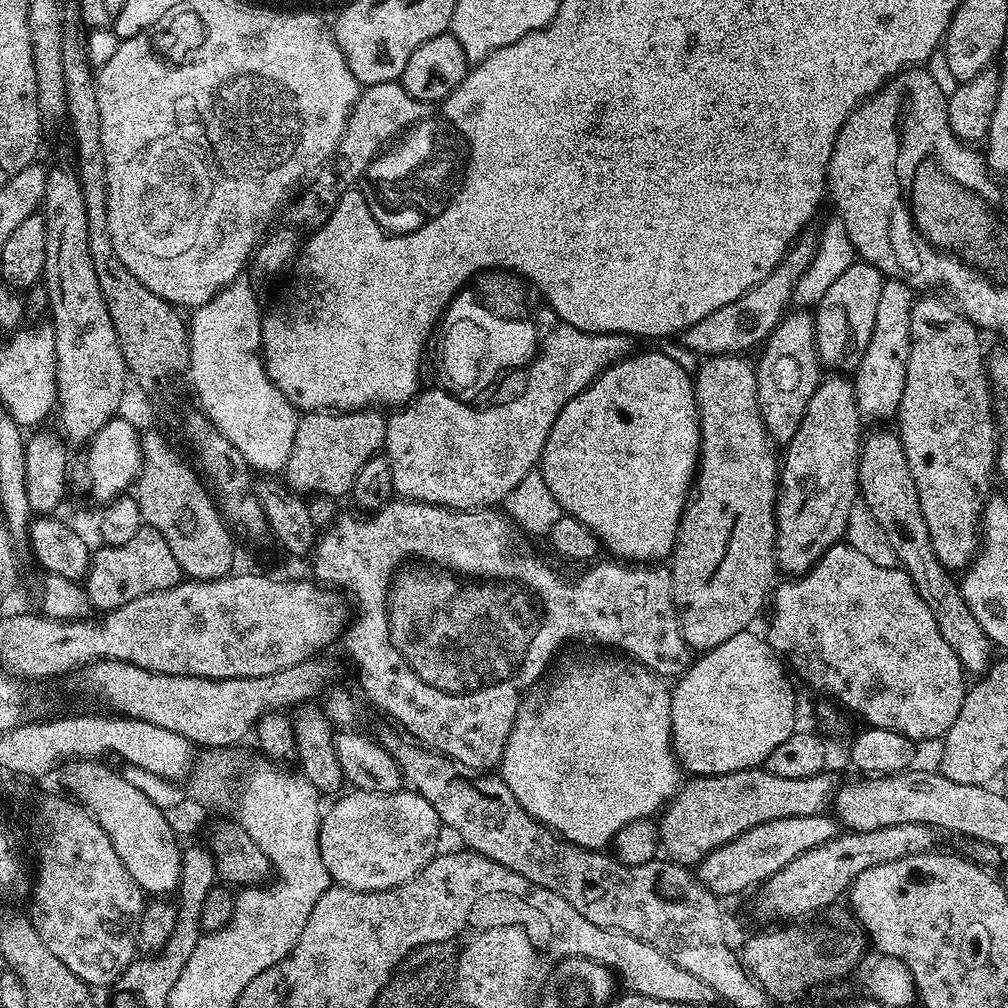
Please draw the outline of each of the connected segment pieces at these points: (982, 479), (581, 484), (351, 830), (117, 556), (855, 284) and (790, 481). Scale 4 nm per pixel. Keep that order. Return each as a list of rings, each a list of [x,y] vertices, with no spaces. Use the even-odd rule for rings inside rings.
[[[924,294],[924,296],[915,301],[912,306],[912,317],[910,318],[910,358],[906,362],[906,386],[902,390],[902,402],[896,407],[896,414],[894,417],[894,423],[897,424],[895,427],[898,429],[898,435],[902,442],[902,450],[906,454],[906,462],[910,466],[910,478],[914,478],[914,486],[918,490],[918,502],[922,506],[922,518],[926,518],[926,530],[930,530],[930,546],[934,546],[934,554],[938,554],[938,562],[942,562],[942,566],[946,566],[950,570],[967,569],[968,565],[976,559],[977,552],[981,551],[982,548],[982,517],[984,515],[984,506],[986,501],[989,499],[990,491],[988,487],[992,484],[992,476],[994,480],[994,473],[996,472],[996,454],[998,451],[998,420],[997,417],[992,417],[992,396],[994,397],[993,389],[990,387],[990,381],[988,378],[988,370],[986,367],[986,348],[980,345],[980,336],[982,337],[981,329],[977,328],[976,325],[972,324],[964,316],[964,313],[960,311],[959,307],[951,299],[945,298],[940,294]]]
[[[644,352],[641,356],[636,355],[637,354],[629,355],[627,358],[621,360],[620,363],[612,364],[609,368],[604,369],[604,371],[596,377],[594,383],[590,386],[586,386],[586,390],[582,390],[577,396],[570,398],[570,402],[566,402],[566,406],[558,414],[554,426],[550,426],[550,434],[546,438],[544,453],[540,455],[538,471],[544,475],[546,485],[549,486],[551,493],[554,494],[554,498],[561,504],[563,511],[567,513],[567,515],[578,518],[586,526],[590,526],[590,530],[594,530],[594,534],[599,538],[601,545],[603,545],[607,551],[609,548],[609,550],[613,552],[609,552],[613,557],[619,558],[624,562],[664,562],[672,555],[672,548],[676,545],[676,532],[680,528],[680,520],[684,517],[685,507],[690,499],[690,493],[694,488],[694,481],[700,462],[700,414],[696,410],[696,386],[693,377],[690,375],[690,372],[687,372],[687,370],[675,360],[674,357],[667,356],[664,352]]]
[[[359,790],[349,793],[349,796],[341,795],[335,801],[337,804],[329,812],[327,809],[323,813],[320,822],[322,862],[326,862],[326,870],[339,887],[363,892],[381,892],[397,888],[414,879],[438,855],[439,848],[436,847],[440,844],[442,825],[434,806],[430,806],[426,798],[411,790],[390,794]]]
[[[143,526],[130,542],[100,546],[97,552],[95,549],[88,562],[88,574],[82,583],[93,609],[106,613],[126,606],[126,602],[134,602],[134,598],[142,594],[166,590],[179,584],[181,579],[180,567],[178,562],[174,562],[170,546],[166,546],[166,538],[162,538],[158,530]]]
[[[855,262],[822,294],[820,303],[814,308],[814,319],[816,349],[825,369],[852,370],[860,363],[866,346],[870,346],[870,334],[874,334],[874,318],[885,279],[884,273],[873,264]]]
[[[832,374],[829,378],[821,379],[820,385],[814,390],[814,398],[810,398],[810,406],[806,406],[806,414],[802,414],[802,422],[798,426],[798,434],[789,442],[782,452],[782,467],[780,469],[780,482],[776,493],[776,562],[781,573],[799,574],[808,572],[830,550],[834,545],[841,543],[845,539],[844,531],[848,528],[848,519],[852,516],[852,503],[857,503],[858,489],[860,486],[860,450],[862,447],[862,431],[860,432],[860,423],[862,417],[858,406],[856,405],[856,386],[847,375]]]

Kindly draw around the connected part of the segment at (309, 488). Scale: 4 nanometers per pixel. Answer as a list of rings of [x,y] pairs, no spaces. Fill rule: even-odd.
[[[375,407],[358,408],[351,412],[304,412],[296,421],[294,446],[284,467],[283,479],[297,494],[347,497],[354,486],[354,478],[358,478],[358,470],[362,470],[362,466],[366,466],[366,462],[383,449],[387,429],[385,413]]]

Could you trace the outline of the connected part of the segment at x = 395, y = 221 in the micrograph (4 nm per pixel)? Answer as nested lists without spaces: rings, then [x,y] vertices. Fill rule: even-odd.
[[[443,118],[432,119],[419,120],[395,143],[385,147],[375,162],[368,167],[366,173],[368,205],[374,218],[389,234],[418,230],[429,218],[440,213],[441,208],[448,203],[454,190],[459,189],[460,185],[464,183],[464,169],[468,166],[468,146],[464,142],[464,137],[447,120]]]

